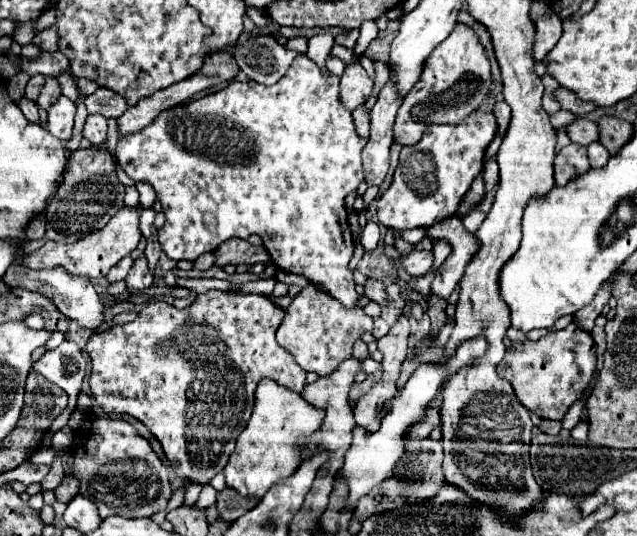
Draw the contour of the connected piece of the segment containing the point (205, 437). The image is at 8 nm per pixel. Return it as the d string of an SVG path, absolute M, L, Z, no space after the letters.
M216 289L198 295L196 301L192 305L188 305L186 309L176 309L174 305L168 305L164 301L146 303L144 309L138 313L136 321L130 321L130 323L124 323L124 325L114 325L108 331L96 331L88 339L86 351L88 351L90 363L92 363L88 383L90 383L92 397L102 407L104 413L126 413L126 415L132 415L138 421L142 421L150 429L150 433L162 443L162 449L164 449L168 461L176 467L176 475L178 477L182 477L184 481L192 481L192 483L208 483L214 475L218 475L224 469L230 453L234 451L234 443L236 443L238 435L244 431L244 427L246 427L246 423L248 423L248 419L252 415L254 391L256 391L258 381L264 379L264 377L272 377L274 381L278 381L278 383L282 383L282 385L286 385L286 387L290 387L294 391L302 391L304 385L306 385L306 371L302 367L298 367L294 357L290 357L276 343L276 329L282 323L282 317L284 317L284 309L274 305L270 301L270 297L266 297L266 295L232 293L232 291L216 291Z

